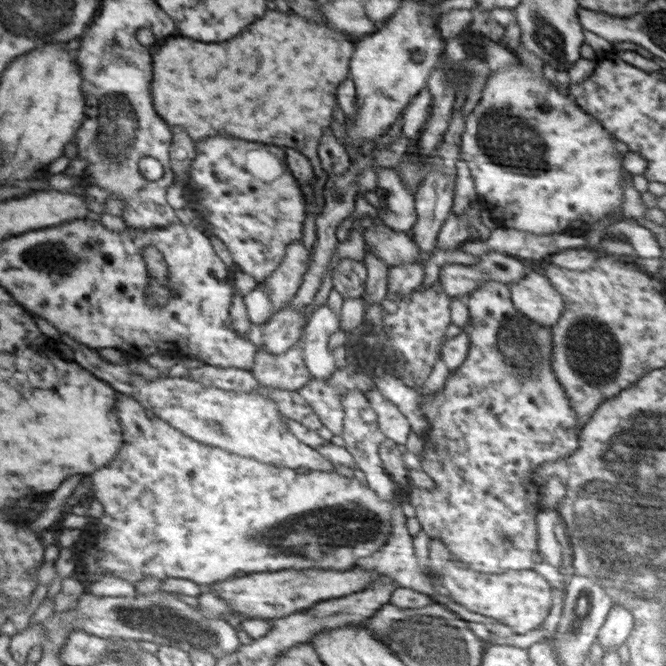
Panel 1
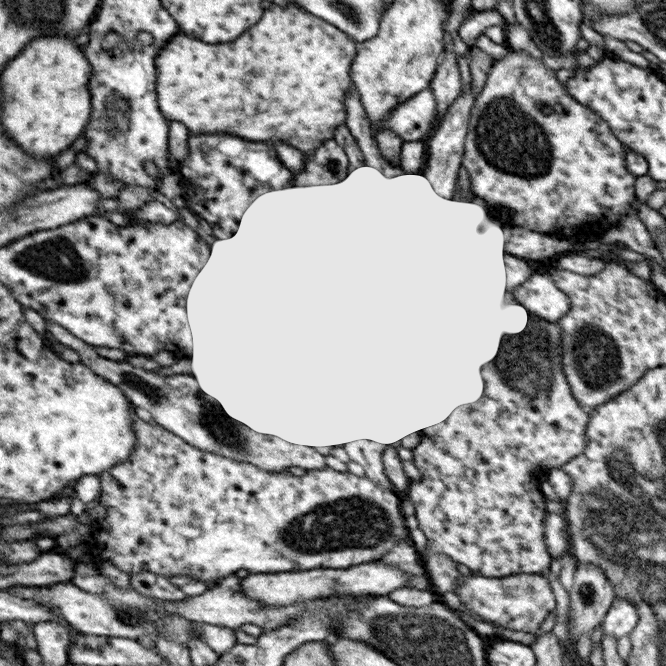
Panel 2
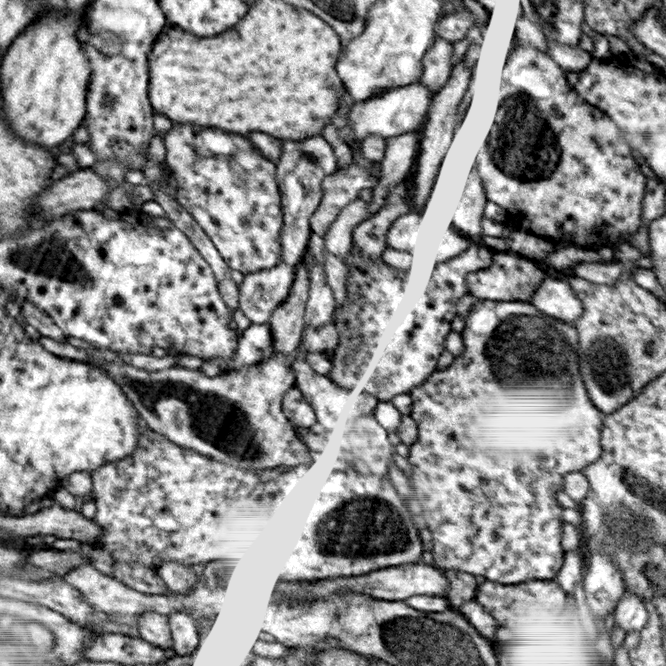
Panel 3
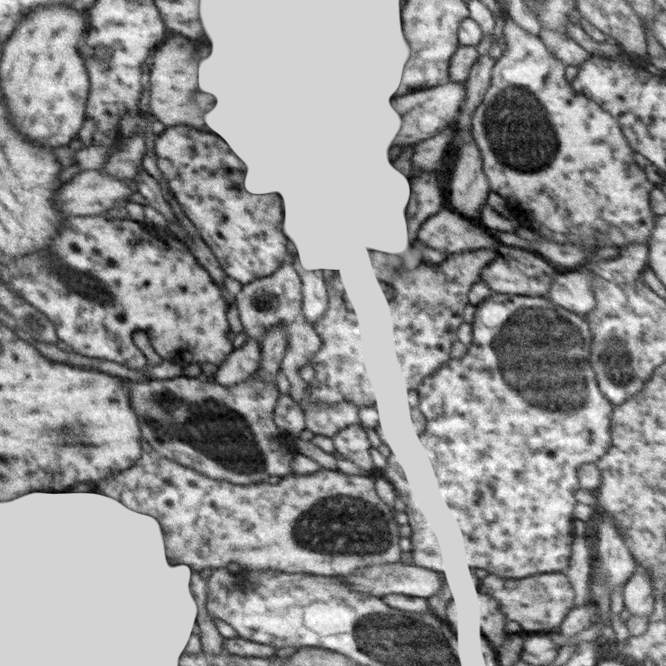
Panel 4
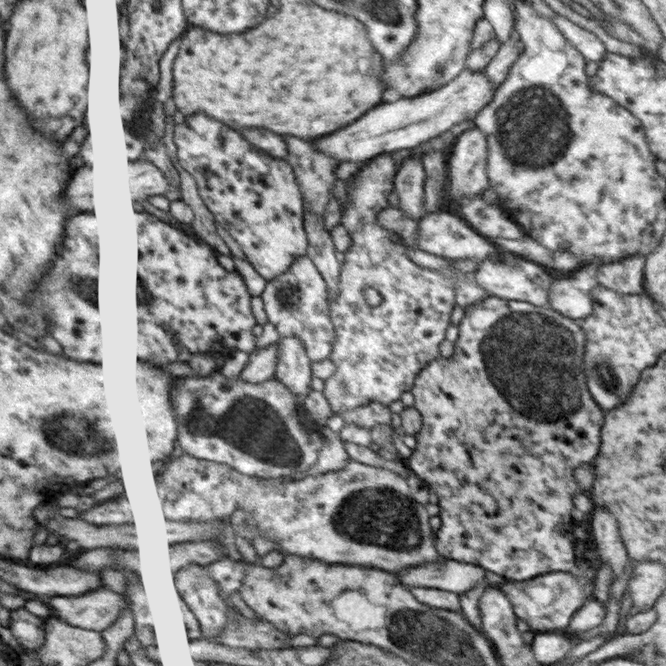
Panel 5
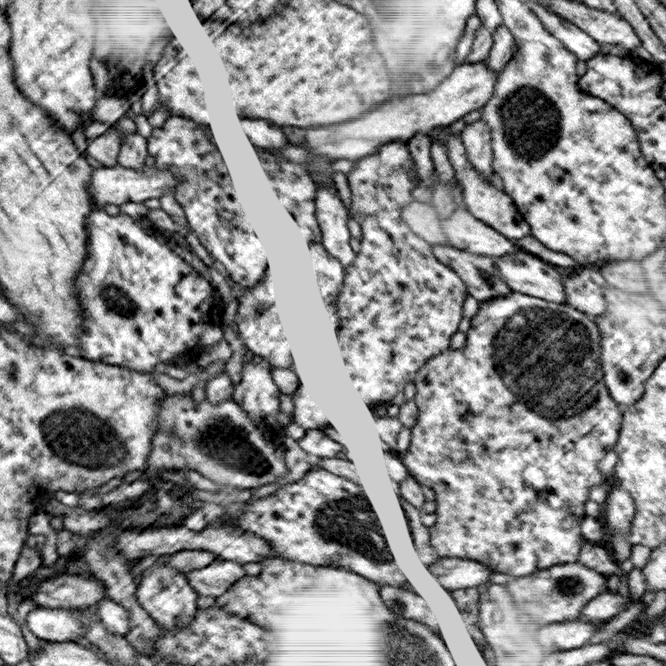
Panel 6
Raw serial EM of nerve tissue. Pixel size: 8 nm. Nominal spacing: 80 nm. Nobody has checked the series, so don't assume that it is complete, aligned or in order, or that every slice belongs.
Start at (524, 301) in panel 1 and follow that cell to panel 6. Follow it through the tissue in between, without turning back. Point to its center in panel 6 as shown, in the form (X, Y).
(584, 293)

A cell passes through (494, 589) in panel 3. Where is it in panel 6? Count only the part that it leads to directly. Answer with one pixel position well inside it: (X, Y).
(556, 595)

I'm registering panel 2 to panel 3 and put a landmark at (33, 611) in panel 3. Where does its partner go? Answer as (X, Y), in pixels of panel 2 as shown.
(40, 614)

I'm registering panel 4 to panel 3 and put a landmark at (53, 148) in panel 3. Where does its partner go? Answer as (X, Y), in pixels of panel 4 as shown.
(49, 156)

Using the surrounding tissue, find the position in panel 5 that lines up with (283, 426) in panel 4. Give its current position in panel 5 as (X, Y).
(315, 418)

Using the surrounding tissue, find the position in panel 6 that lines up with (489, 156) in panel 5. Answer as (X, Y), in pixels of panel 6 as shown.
(490, 152)

